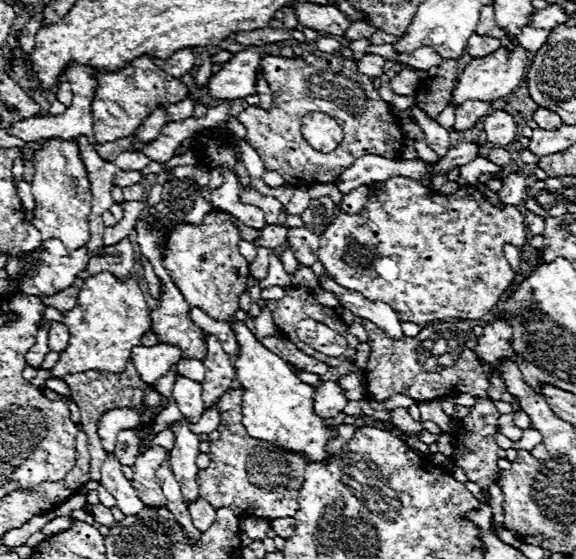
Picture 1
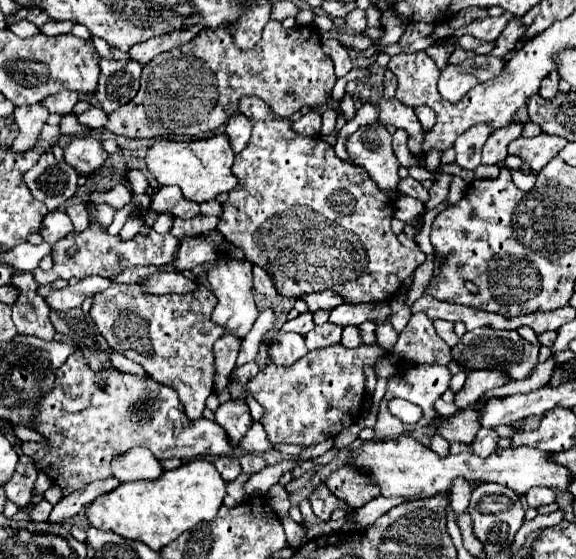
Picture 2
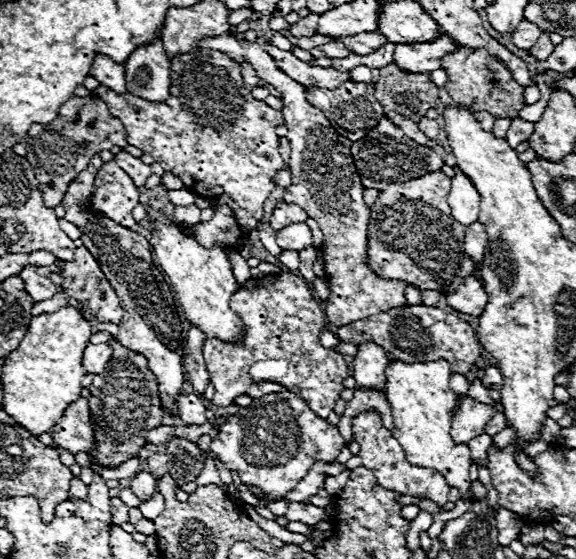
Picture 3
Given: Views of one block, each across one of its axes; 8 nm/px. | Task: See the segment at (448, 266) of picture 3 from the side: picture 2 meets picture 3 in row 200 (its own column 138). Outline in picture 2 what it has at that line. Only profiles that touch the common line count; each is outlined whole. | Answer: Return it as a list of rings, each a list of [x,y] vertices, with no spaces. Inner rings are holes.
[[[76,350],[58,368],[54,388],[36,404],[30,420],[32,430],[40,432],[46,442],[22,442],[22,452],[68,496],[92,480],[110,478],[110,462],[136,446],[148,448],[160,460],[194,460],[234,450],[226,432],[214,420],[188,420],[178,402],[172,388],[152,378],[140,378],[116,368],[94,372],[82,352]]]

